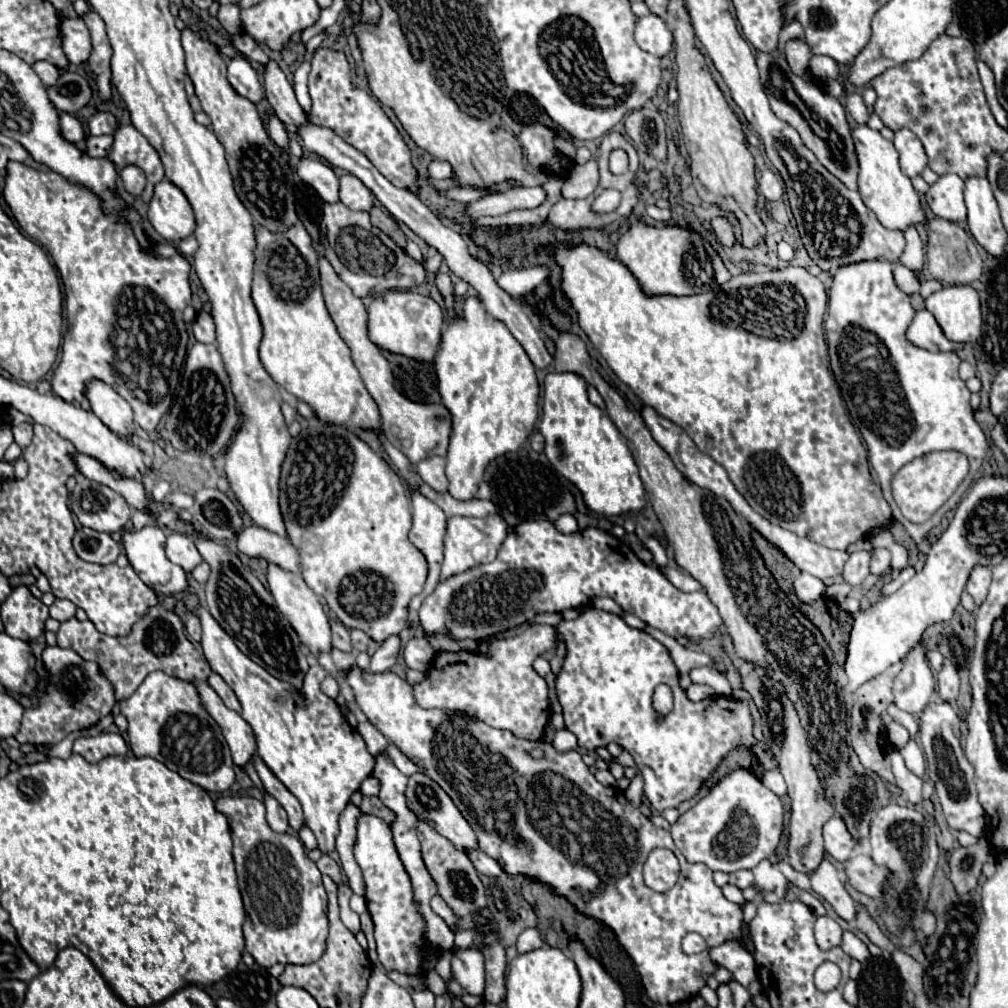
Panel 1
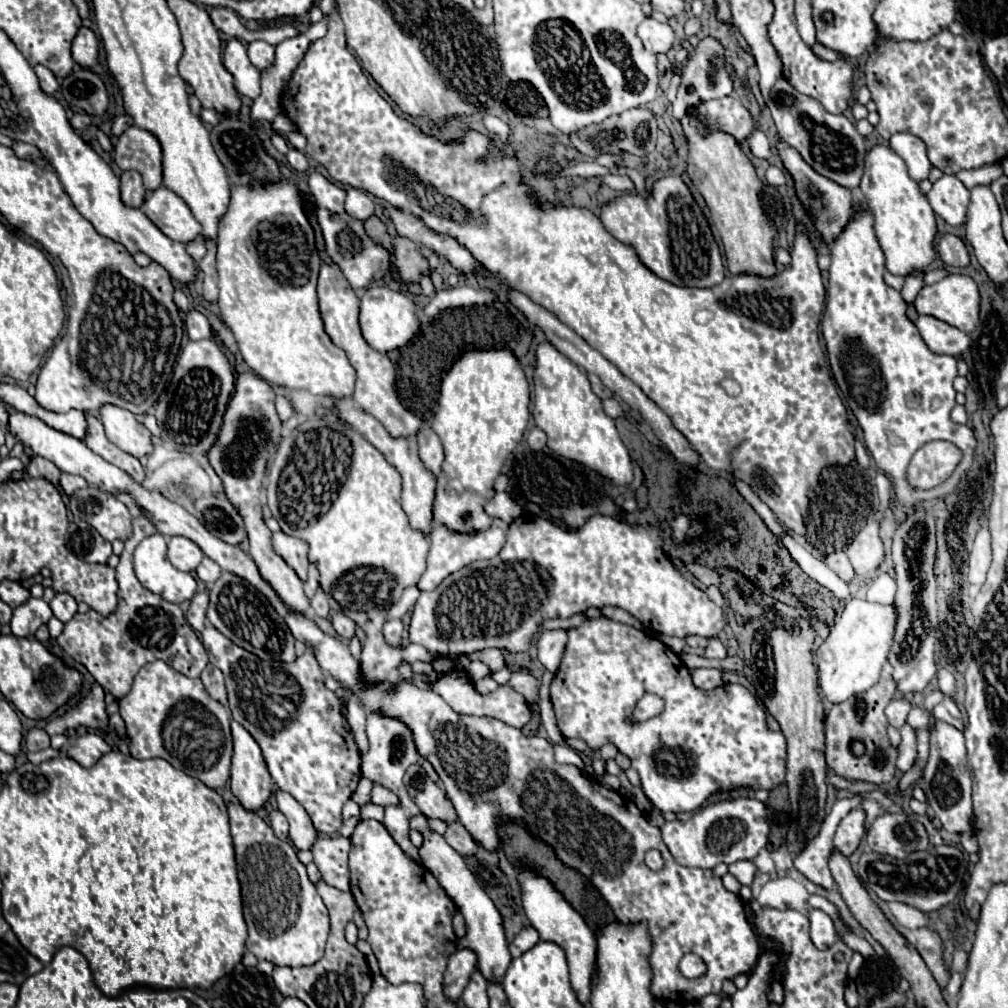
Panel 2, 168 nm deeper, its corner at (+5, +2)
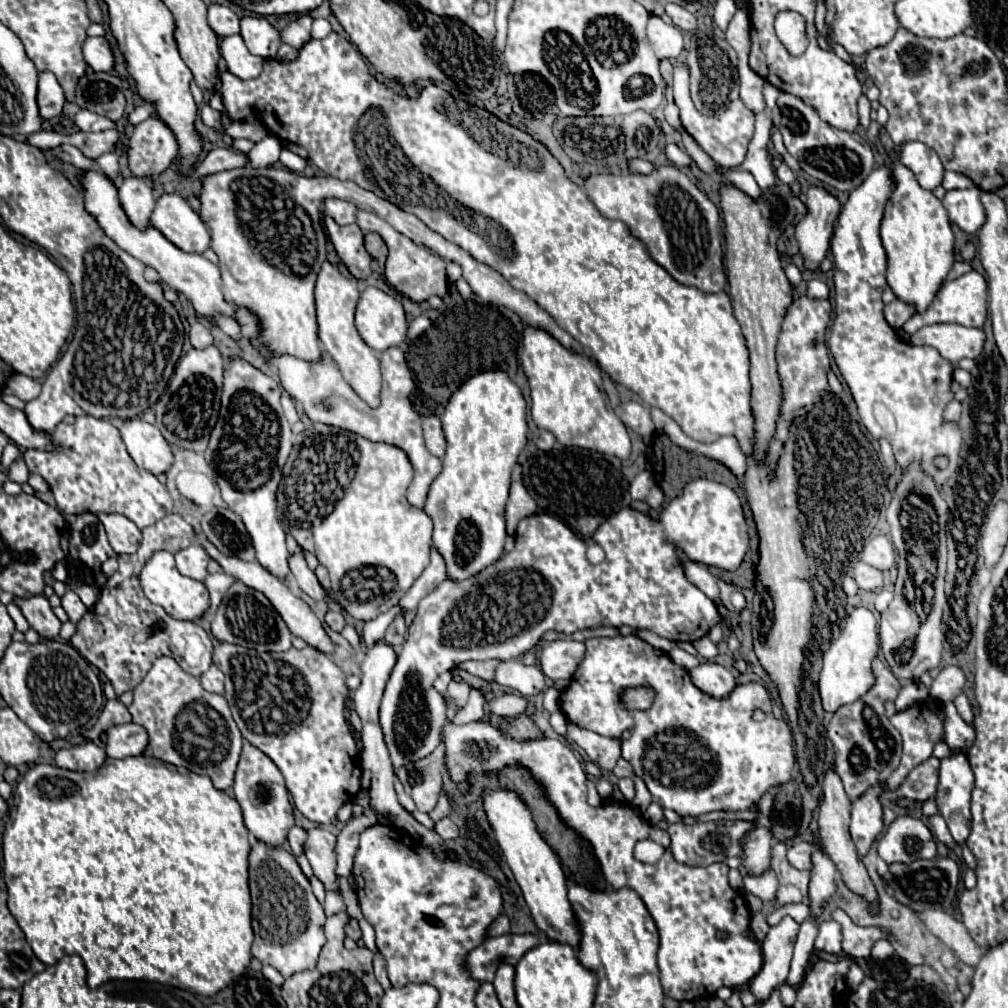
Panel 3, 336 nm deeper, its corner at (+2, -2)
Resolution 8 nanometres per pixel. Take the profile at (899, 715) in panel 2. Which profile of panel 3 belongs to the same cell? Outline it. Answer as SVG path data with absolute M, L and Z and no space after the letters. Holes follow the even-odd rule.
M912 680L912 682L908 682L908 684L902 686L902 690L900 690L898 698L896 698L896 710L898 710L898 712L900 712L900 710L906 710L910 704L920 702L920 700L924 700L926 696L928 696L928 688L926 688L922 682Z

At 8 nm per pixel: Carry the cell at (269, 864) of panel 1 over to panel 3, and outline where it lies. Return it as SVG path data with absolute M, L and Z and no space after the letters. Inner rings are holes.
M256 842L250 852L250 892L252 892L252 928L254 928L254 944L252 956L262 964L274 966L284 978L290 978L296 972L312 970L318 962L318 954L326 942L324 938L324 910L322 904L312 894L308 878L302 874L296 858L284 848L268 848L262 842Z

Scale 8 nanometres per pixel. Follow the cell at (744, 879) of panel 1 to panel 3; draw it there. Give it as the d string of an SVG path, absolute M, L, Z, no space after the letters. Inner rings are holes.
M764 872L762 876L748 876L744 874L744 888L746 892L758 896L762 902L776 902L776 894L778 894L778 878L776 874Z

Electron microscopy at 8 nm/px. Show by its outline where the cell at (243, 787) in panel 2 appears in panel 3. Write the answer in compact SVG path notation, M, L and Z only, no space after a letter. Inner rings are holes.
M244 742L236 778L234 778L234 794L236 802L242 808L244 824L248 832L264 842L268 848L280 848L286 842L286 834L290 832L290 826L294 826L294 806L288 798L288 788L284 784L282 772L276 768L276 764L258 748L254 748L250 742Z

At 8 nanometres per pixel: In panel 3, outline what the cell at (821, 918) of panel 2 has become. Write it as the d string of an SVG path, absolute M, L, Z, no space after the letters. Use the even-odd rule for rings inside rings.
M834 920L830 922L822 922L818 926L818 936L816 936L816 942L814 942L814 948L818 952L830 952L830 954L836 954L836 952L842 952L842 926Z

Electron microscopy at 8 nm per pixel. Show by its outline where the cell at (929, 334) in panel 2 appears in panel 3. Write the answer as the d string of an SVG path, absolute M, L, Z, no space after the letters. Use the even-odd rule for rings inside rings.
M930 324L910 336L910 344L934 346L952 364L958 364L962 358L978 358L984 340L986 334L982 328L966 328L960 324Z

